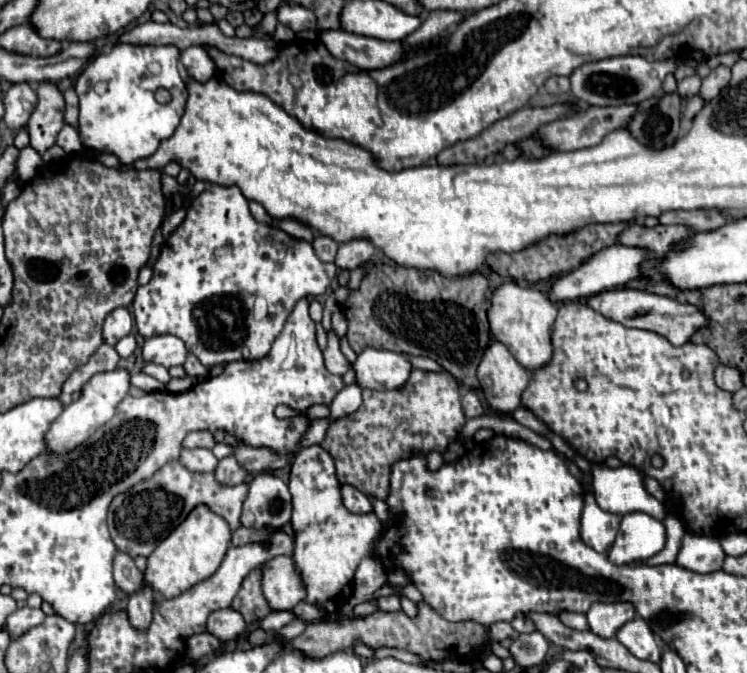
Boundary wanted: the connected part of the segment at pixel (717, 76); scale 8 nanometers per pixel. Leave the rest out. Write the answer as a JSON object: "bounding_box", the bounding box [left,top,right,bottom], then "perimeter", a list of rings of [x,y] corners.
{"bounding_box":[700,66,730,102],"perimeter":[[[718,66],[716,70],[712,70],[704,80],[702,80],[702,86],[700,86],[700,96],[704,98],[704,102],[710,102],[712,98],[716,98],[716,94],[720,94],[720,90],[728,84],[728,78],[730,78],[730,70],[726,66]]]}

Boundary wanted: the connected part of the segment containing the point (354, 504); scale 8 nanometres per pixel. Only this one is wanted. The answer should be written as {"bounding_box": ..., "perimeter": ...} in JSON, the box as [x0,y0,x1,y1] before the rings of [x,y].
{"bounding_box":[342,486,374,514],"perimeter":[[[342,486],[342,500],[344,500],[344,506],[354,514],[368,514],[374,510],[368,496],[356,490],[354,486]]]}

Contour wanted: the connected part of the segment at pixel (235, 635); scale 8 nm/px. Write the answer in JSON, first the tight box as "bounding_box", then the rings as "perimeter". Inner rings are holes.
{"bounding_box":[208,608,246,642],"perimeter":[[[234,608],[216,610],[208,616],[208,632],[216,634],[224,642],[234,642],[246,632],[246,622]]]}

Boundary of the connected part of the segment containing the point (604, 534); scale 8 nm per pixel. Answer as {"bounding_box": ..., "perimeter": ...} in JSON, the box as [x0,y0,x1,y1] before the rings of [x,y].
{"bounding_box":[582,494,620,552],"perimeter":[[[592,494],[584,498],[586,506],[582,512],[582,540],[596,552],[608,552],[618,534],[620,516],[602,510]]]}

